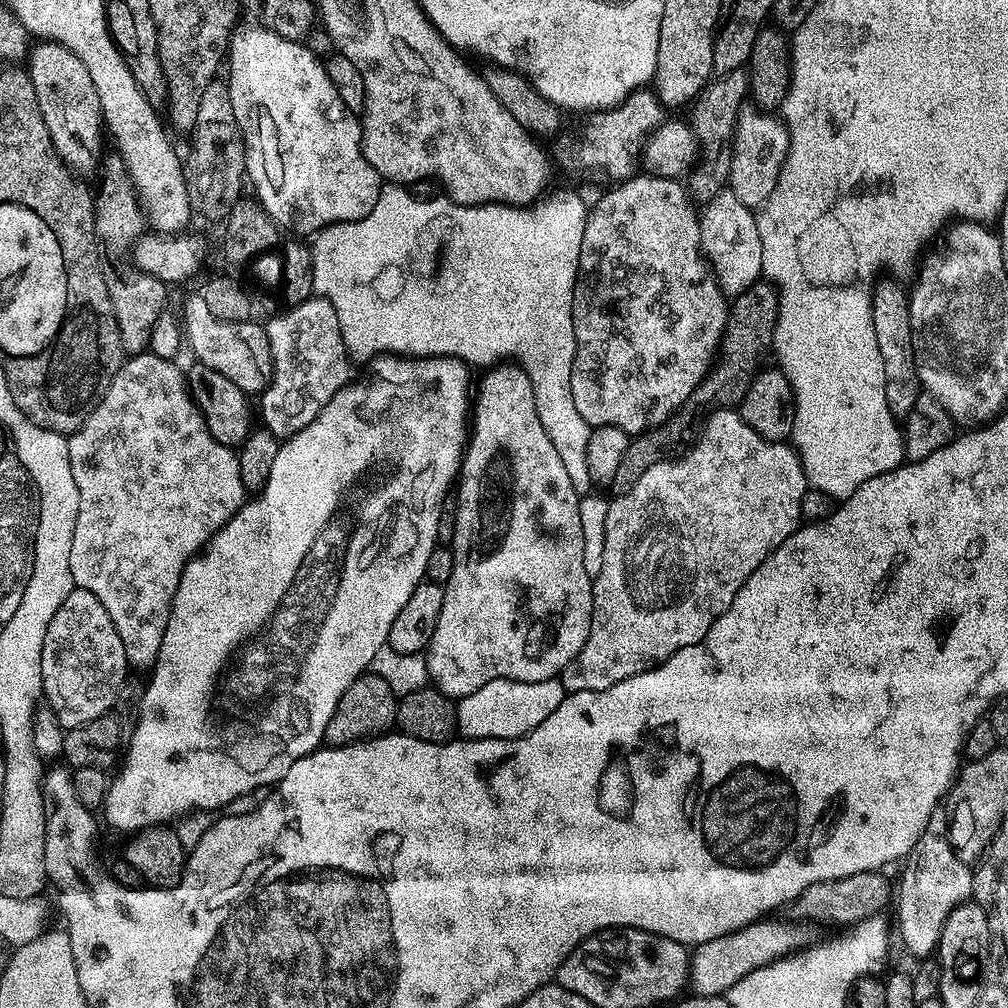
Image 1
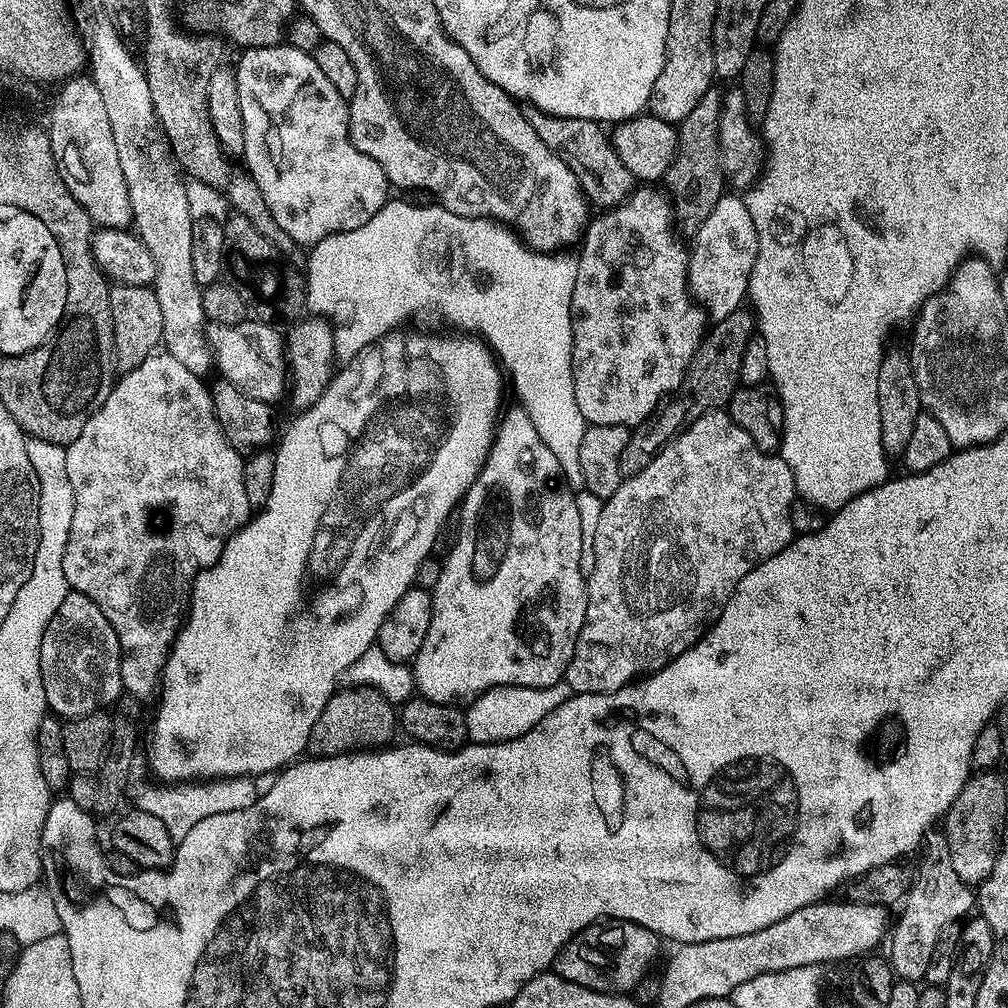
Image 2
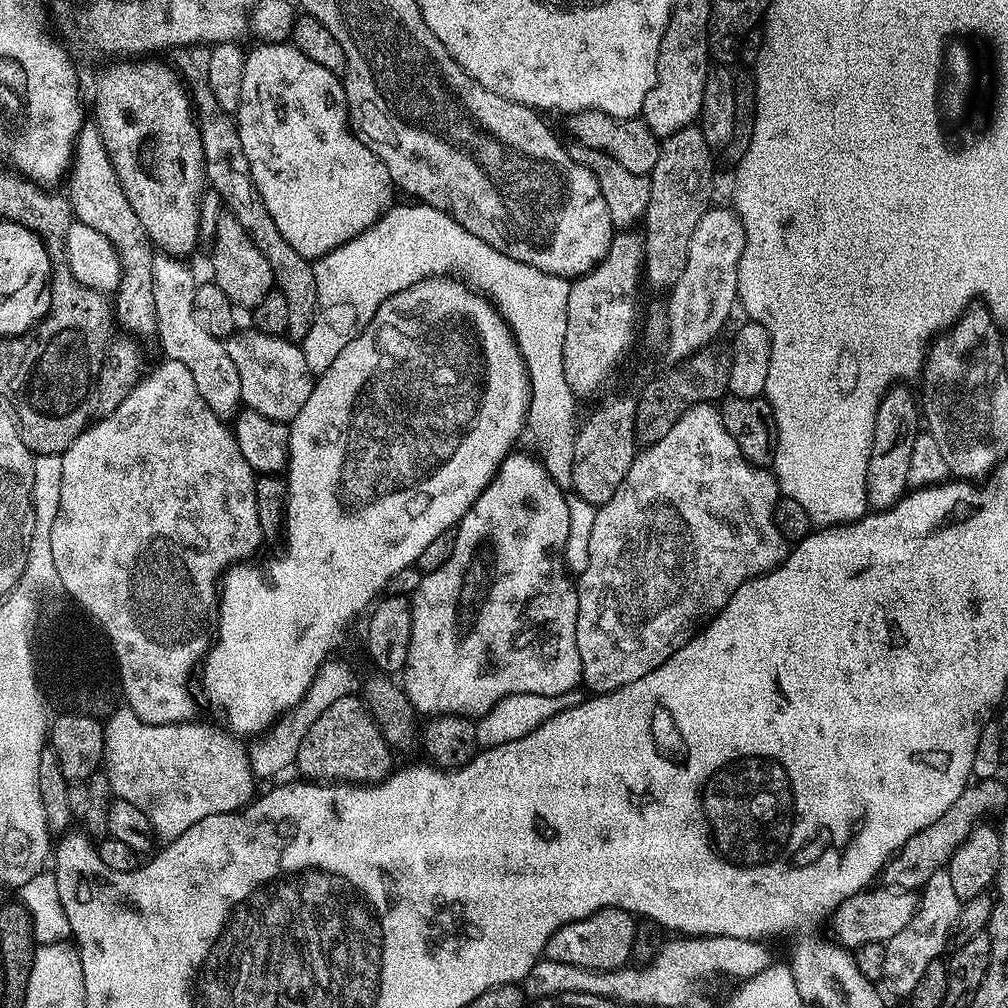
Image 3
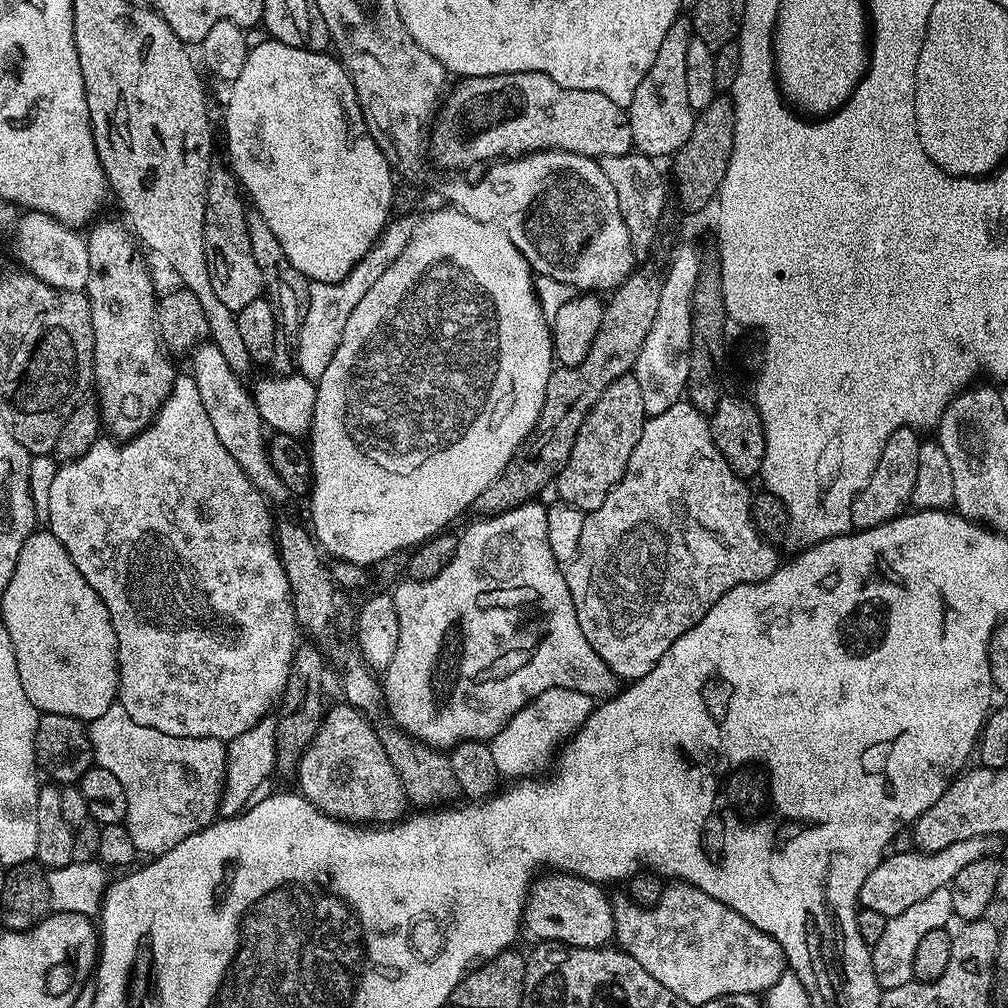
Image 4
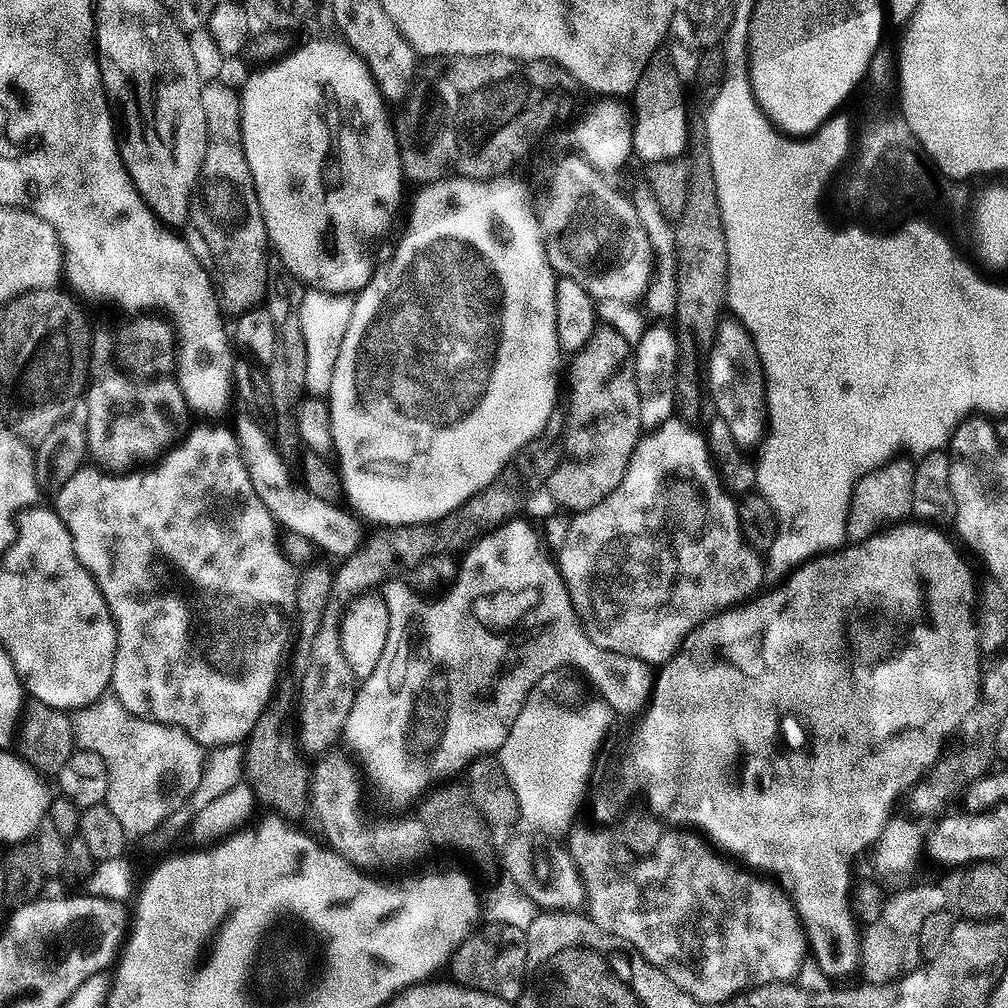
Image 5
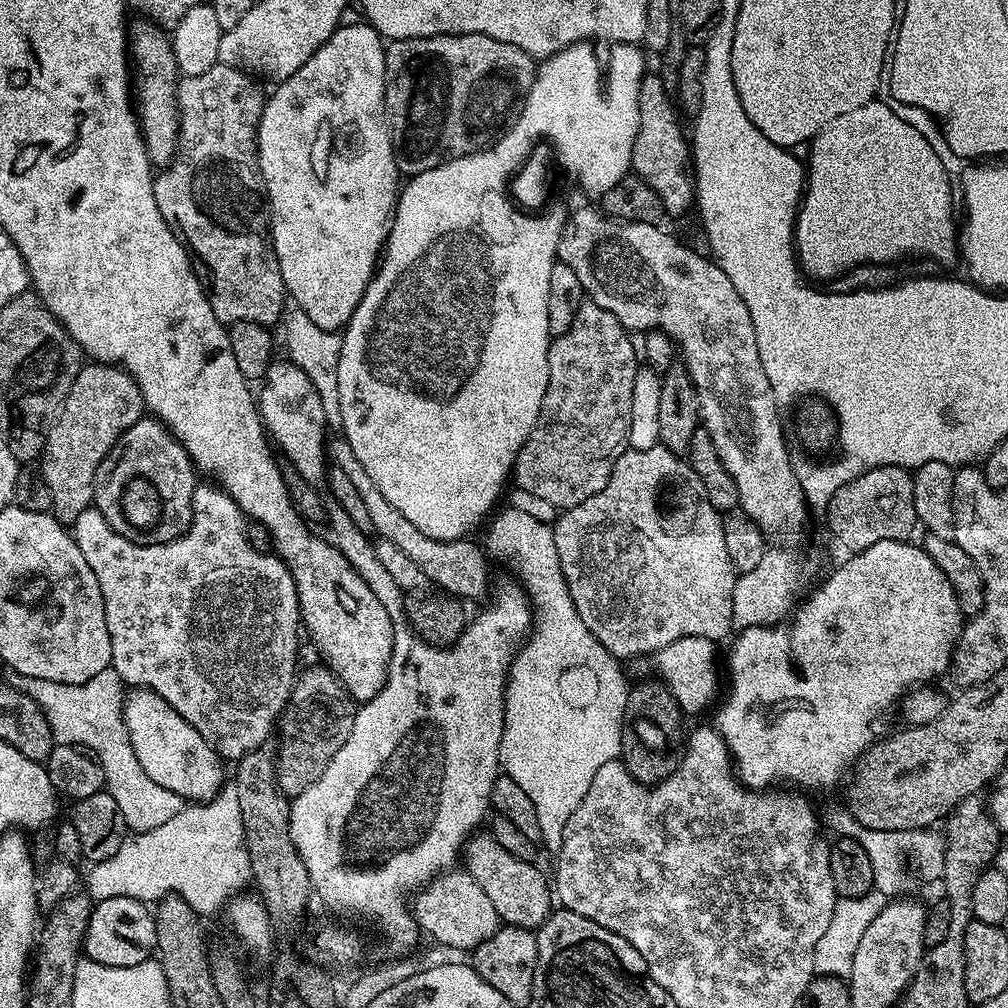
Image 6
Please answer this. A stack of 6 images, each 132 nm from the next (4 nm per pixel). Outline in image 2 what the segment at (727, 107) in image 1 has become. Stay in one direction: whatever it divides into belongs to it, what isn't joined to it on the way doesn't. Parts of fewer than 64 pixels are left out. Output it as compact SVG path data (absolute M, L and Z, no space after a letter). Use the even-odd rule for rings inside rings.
M713 86L706 94L702 94L702 102L698 102L698 106L694 106L694 110L690 110L690 114L686 114L678 126L676 157L662 181L672 206L673 217L677 221L684 220L684 232L688 238L695 237L702 222L706 222L706 214L714 210L726 192L726 177L720 168L718 142L718 122L722 107L722 92L718 88Z

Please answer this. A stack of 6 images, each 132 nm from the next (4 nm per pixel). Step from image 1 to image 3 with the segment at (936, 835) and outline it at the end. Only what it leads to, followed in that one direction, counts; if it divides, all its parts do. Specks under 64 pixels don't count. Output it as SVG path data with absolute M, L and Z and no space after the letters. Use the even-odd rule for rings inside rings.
M946 870L935 872L928 883L924 885L918 896L916 913L894 934L894 938L886 941L886 966L884 967L883 983L896 996L911 997L914 986L922 978L926 966L930 962L941 959L945 954L944 947L948 944L948 936L953 935L956 920L960 916L960 905L962 901L958 894L954 894L954 885L950 883L950 874Z

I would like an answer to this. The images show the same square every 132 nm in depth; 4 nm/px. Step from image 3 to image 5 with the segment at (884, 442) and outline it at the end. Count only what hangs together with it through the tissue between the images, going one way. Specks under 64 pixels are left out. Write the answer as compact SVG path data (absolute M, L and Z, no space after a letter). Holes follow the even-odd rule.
M893 458L856 483L852 491L852 501L848 503L846 518L846 534L849 541L867 540L877 532L897 522L907 521L912 516L915 469L916 465L911 459Z

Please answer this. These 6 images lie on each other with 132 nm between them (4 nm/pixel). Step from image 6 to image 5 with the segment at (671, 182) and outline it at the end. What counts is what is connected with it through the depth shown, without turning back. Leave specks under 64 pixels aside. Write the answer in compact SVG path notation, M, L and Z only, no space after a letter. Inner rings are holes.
M667 55L650 58L646 70L630 94L630 119L632 121L632 151L635 159L651 161L679 161L685 155L687 144L687 120L689 108L684 106L684 88L680 75L674 70Z

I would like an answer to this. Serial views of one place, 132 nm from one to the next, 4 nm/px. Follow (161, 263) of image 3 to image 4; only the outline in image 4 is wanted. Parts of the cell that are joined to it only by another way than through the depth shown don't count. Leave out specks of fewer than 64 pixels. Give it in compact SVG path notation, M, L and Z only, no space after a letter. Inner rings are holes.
M204 342L191 353L192 368L190 375L198 382L198 394L202 394L202 406L206 406L206 414L214 426L214 434L218 434L218 442L230 450L234 462L242 466L246 478L269 501L289 499L288 488L278 478L274 466L268 457L268 440L264 419L258 414L253 393L244 385L245 381L234 370L230 370L230 362L226 362L222 350L211 342Z

